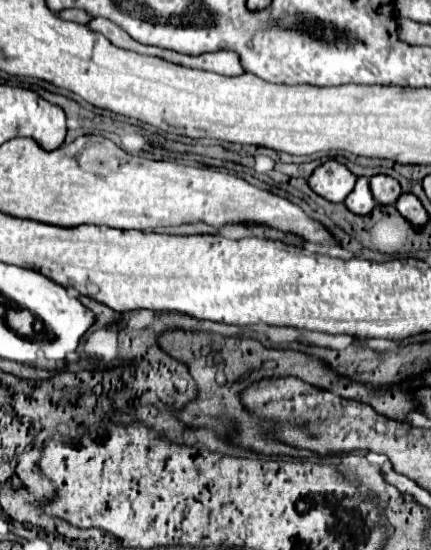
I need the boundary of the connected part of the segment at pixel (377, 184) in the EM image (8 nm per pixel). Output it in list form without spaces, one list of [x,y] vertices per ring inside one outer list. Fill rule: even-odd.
[[[382,174],[370,178],[370,188],[372,188],[374,200],[378,204],[394,204],[400,198],[400,194],[402,194],[400,184],[394,178],[382,176]]]

